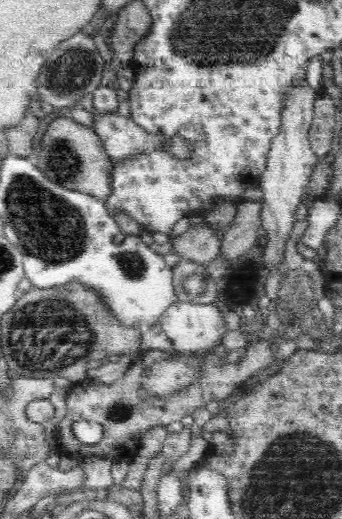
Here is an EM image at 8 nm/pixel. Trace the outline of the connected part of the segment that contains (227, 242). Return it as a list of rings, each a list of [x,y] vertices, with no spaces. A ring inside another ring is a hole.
[[[245,200],[237,205],[235,219],[231,221],[229,230],[225,232],[220,241],[218,255],[223,257],[227,263],[255,248],[258,238],[257,229],[261,225],[262,203],[263,200],[261,202]]]

